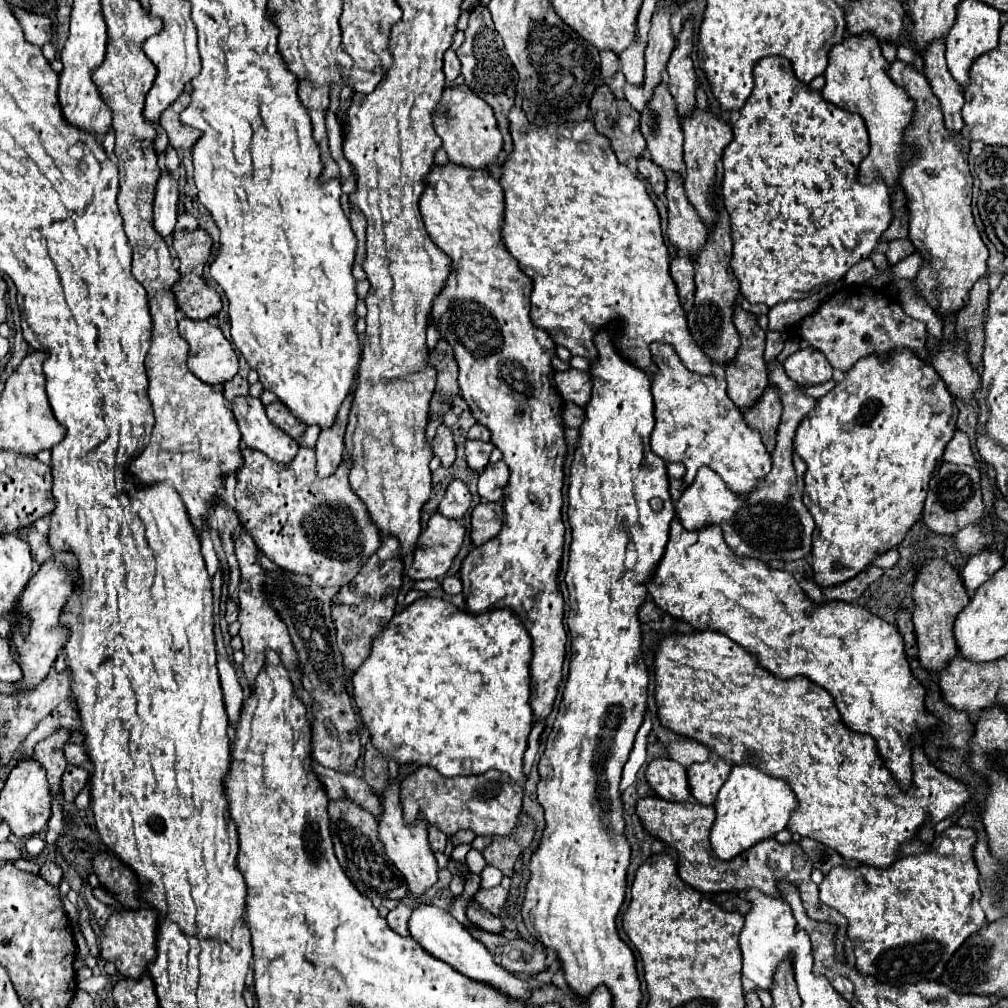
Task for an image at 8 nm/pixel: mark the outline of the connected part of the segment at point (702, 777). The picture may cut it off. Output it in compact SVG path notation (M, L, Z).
M714 754L706 762L696 762L688 768L688 782L692 796L700 804L714 804L716 794L722 784L728 780L730 764L724 758L716 758Z

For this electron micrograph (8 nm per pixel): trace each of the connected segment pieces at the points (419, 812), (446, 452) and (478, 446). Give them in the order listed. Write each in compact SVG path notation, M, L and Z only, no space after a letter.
M418 766L402 780L402 806L404 820L416 822L418 816L436 824L446 836L458 830L472 830L478 836L506 836L518 826L522 814L524 790L510 776L490 770L480 776L446 778L430 766Z
M440 426L436 438L432 440L432 448L434 454L442 460L442 466L452 466L454 458L456 458L456 444L454 444L454 434L448 426Z
M466 440L466 462L468 462L468 466L476 472L482 472L490 460L492 450L494 450L492 442Z

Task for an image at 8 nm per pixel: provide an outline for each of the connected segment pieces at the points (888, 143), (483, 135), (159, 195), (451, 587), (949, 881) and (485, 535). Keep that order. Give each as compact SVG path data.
M872 34L850 36L842 44L834 46L828 58L830 62L824 72L826 86L822 88L824 100L860 114L870 134L870 154L860 164L858 180L870 184L880 178L888 188L898 188L898 170L902 170L902 134L906 132L906 126L910 126L910 118L914 118L914 102L910 102L906 92L894 86L886 74L888 62L882 56L880 42Z
M448 86L442 96L442 104L434 114L434 128L436 134L442 138L442 148L448 154L448 160L458 166L484 170L498 162L498 154L502 152L504 138L498 130L498 122L490 106L474 96L472 90L466 86Z
M162 172L154 198L154 228L162 236L174 232L178 218L178 196L178 182L170 172Z
M448 576L442 580L442 590L446 594L460 594L462 592L462 580L460 576Z
M950 826L938 835L930 852L906 856L890 868L874 866L838 866L830 870L820 884L820 902L832 906L848 920L848 938L852 940L856 968L864 976L874 976L886 984L914 984L922 980L938 980L946 962L960 948L960 944L984 926L984 912L980 908L978 868L974 860L976 832L970 828Z
M482 502L472 510L472 542L484 544L494 538L502 528L504 508L500 502Z

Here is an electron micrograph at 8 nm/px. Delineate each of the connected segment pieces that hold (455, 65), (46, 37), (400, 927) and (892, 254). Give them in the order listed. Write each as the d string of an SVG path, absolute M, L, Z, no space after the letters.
M452 48L444 54L444 74L448 82L454 82L460 76L460 60Z
M12 8L14 16L18 18L18 22L22 24L22 30L26 34L26 40L34 46L44 46L52 40L52 22L48 16L38 16L38 14L30 14L26 10L20 8Z
M398 904L396 908L392 908L390 912L388 912L388 916L386 916L386 920L388 920L388 926L396 932L396 934L400 934L400 936L408 936L408 918L410 918L410 914L412 914L412 906L408 906L408 904Z
M892 240L892 242L890 242L890 248L888 248L888 252L886 252L888 264L890 264L890 266L898 264L898 262L904 260L906 256L910 256L914 250L916 250L916 248L912 246L910 240Z

